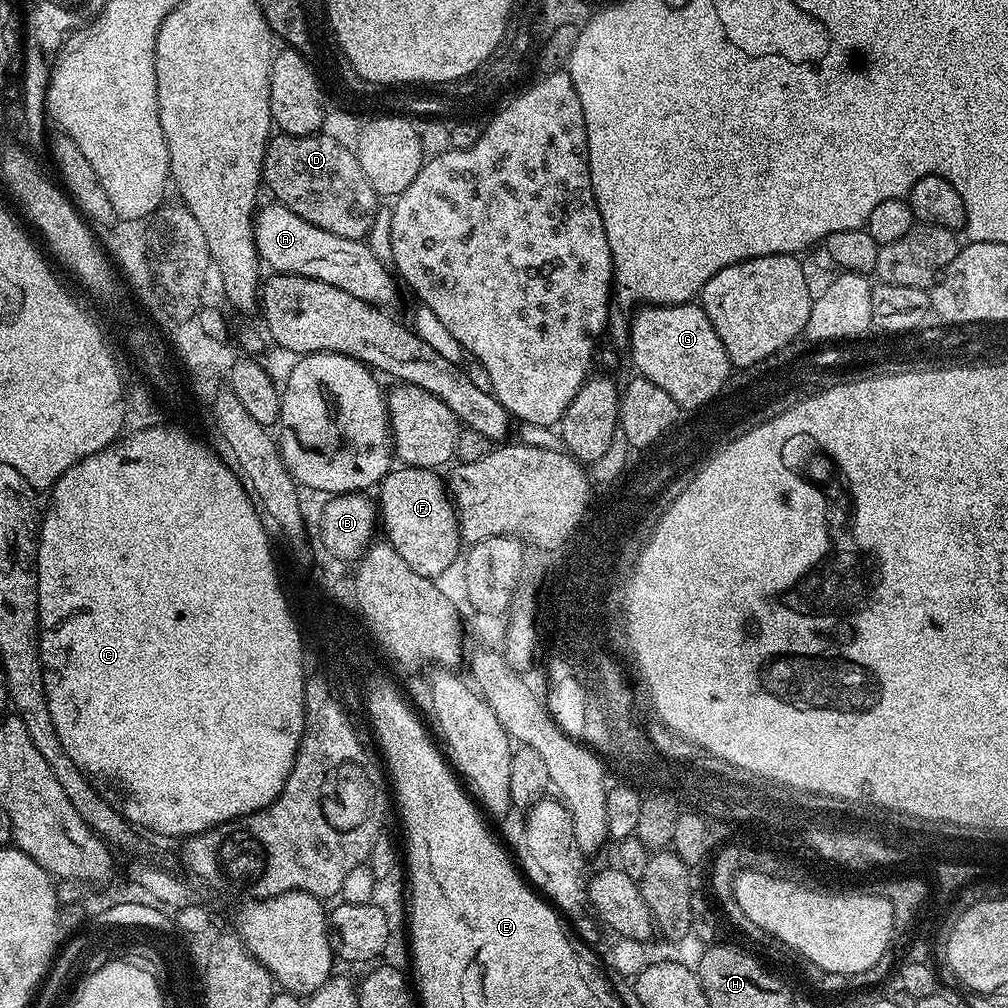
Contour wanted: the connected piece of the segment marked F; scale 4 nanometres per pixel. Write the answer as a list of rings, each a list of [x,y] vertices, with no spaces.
[[[396,466],[378,485],[378,516],[382,522],[384,519],[387,543],[398,550],[398,555],[410,570],[414,570],[414,574],[429,578],[440,578],[462,556],[456,505],[452,502],[447,483],[436,476],[439,475],[431,468]]]

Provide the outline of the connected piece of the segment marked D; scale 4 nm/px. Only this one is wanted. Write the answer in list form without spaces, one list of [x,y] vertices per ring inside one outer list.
[[[276,134],[268,141],[264,155],[262,184],[273,192],[298,218],[338,234],[338,238],[364,240],[374,226],[378,197],[370,186],[355,151],[323,134],[285,136]]]

